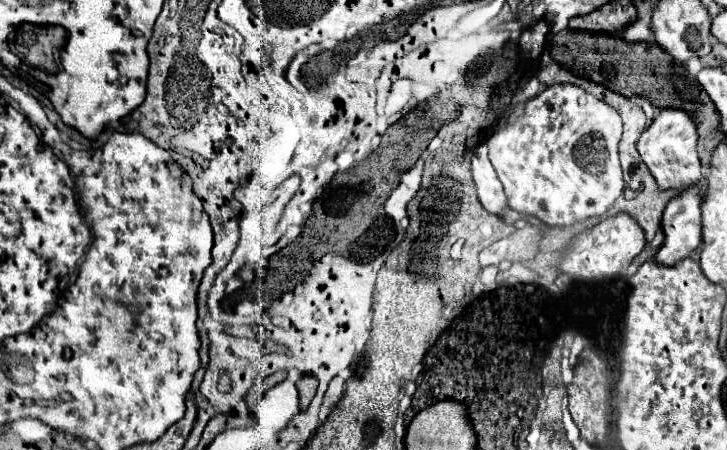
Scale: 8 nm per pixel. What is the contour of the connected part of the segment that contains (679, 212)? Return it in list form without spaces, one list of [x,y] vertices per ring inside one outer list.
[[[697,184],[675,196],[663,214],[665,242],[657,252],[659,264],[677,264],[701,242],[701,204],[705,190]]]

